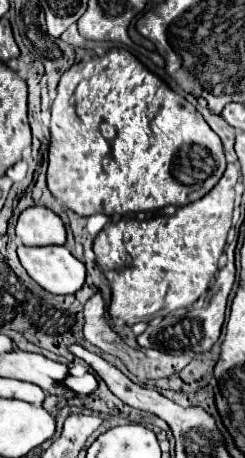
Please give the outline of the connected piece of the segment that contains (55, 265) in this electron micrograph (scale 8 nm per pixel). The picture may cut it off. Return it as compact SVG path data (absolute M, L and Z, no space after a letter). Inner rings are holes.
M19 246L17 254L27 274L51 294L75 294L85 284L85 264L67 246Z

